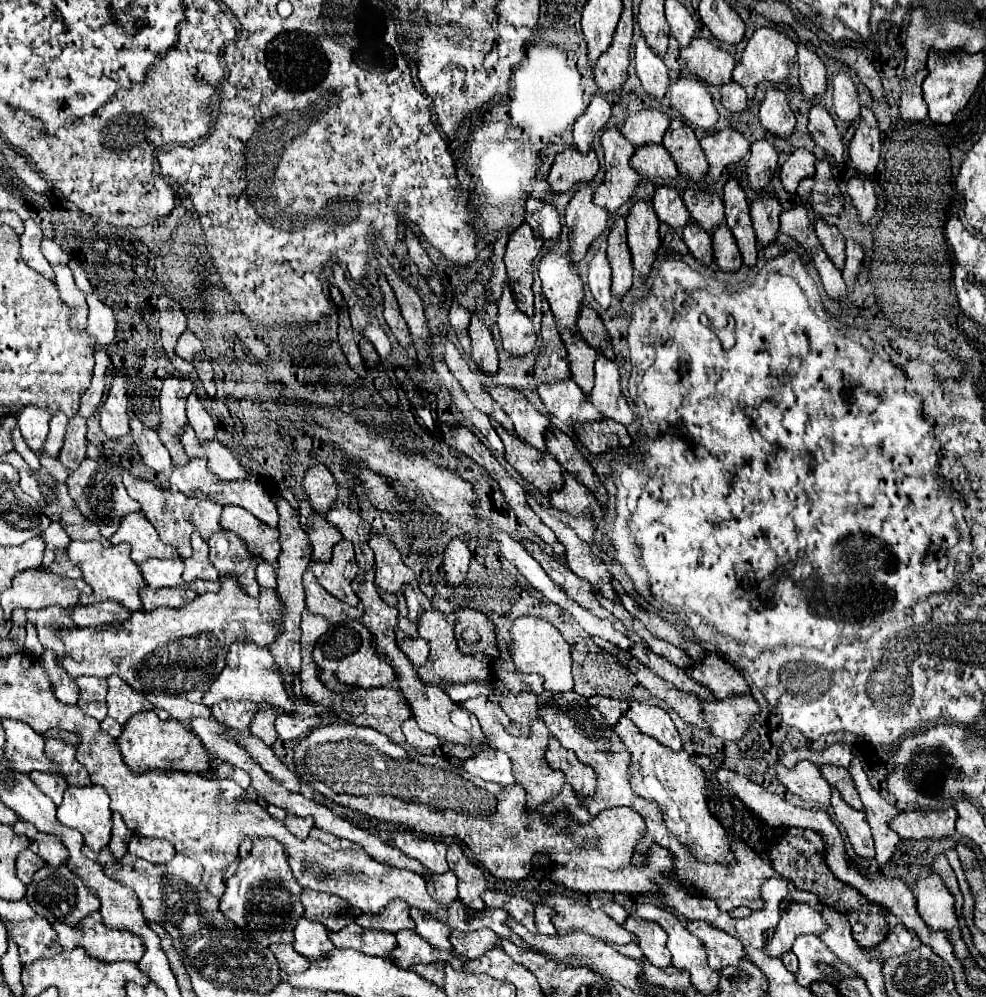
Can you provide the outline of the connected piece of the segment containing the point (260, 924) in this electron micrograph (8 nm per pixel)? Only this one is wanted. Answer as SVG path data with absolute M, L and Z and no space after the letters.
M254 840L252 854L246 860L240 860L234 876L226 880L226 892L220 898L220 912L248 932L248 936L258 944L292 944L294 928L304 912L300 892L302 886L292 876L288 858L280 844L276 840Z

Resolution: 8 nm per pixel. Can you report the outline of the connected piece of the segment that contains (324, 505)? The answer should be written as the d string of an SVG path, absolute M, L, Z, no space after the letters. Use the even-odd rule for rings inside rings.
M308 468L302 486L308 494L312 508L324 516L330 510L332 502L336 500L336 492L338 492L330 470L328 468Z

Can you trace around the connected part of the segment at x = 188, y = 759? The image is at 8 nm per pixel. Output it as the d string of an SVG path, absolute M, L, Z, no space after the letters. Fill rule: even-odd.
M140 712L132 716L124 728L122 734L116 738L118 750L122 754L124 764L134 774L144 774L150 770L158 770L168 774L170 772L204 772L208 770L208 752L202 748L200 738L186 730L178 720L160 720L156 712Z

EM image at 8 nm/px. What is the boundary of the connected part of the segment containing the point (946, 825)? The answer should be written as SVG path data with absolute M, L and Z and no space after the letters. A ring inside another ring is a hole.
M954 808L940 812L924 810L906 810L900 812L890 828L900 834L904 840L942 840L954 836L954 822L958 814Z

